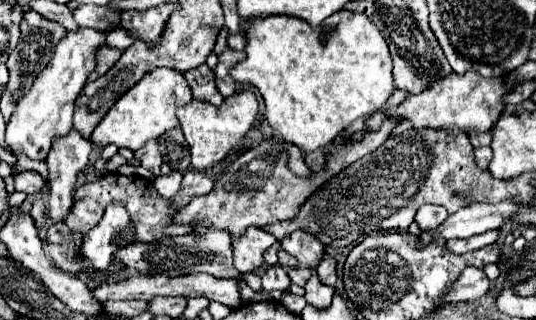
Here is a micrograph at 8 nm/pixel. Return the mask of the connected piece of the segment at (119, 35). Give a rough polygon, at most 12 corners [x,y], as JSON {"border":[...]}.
{"border":[[122,26],[106,34],[106,46],[126,50],[134,36]]}

